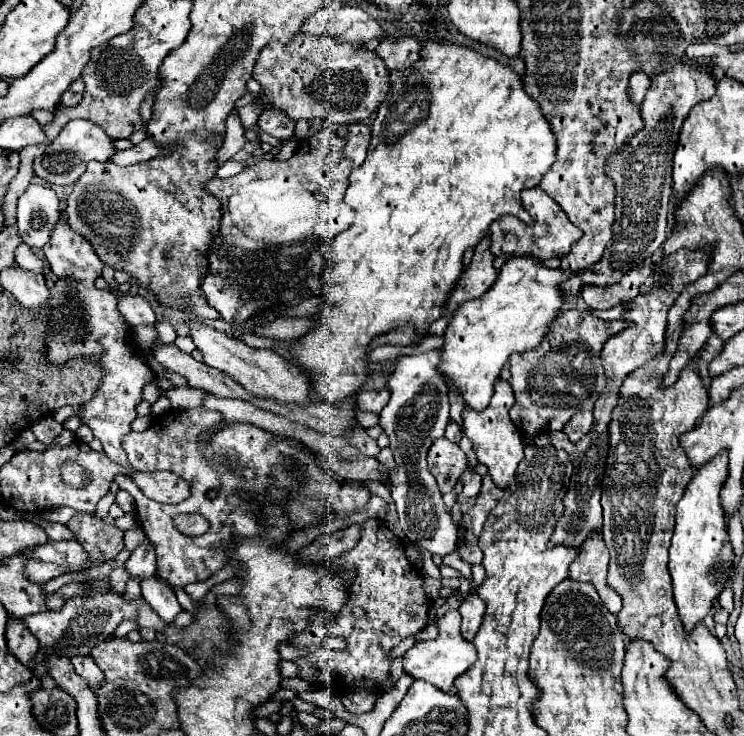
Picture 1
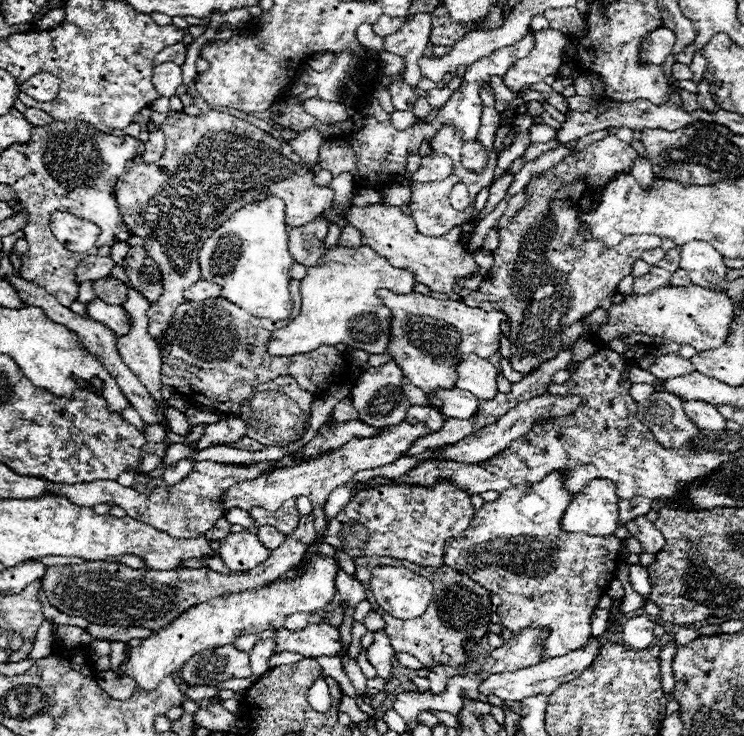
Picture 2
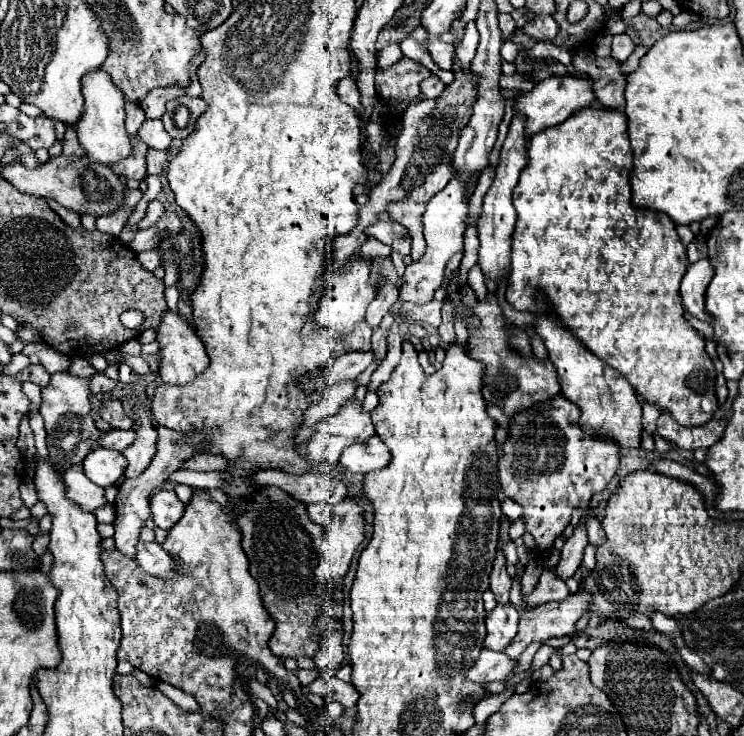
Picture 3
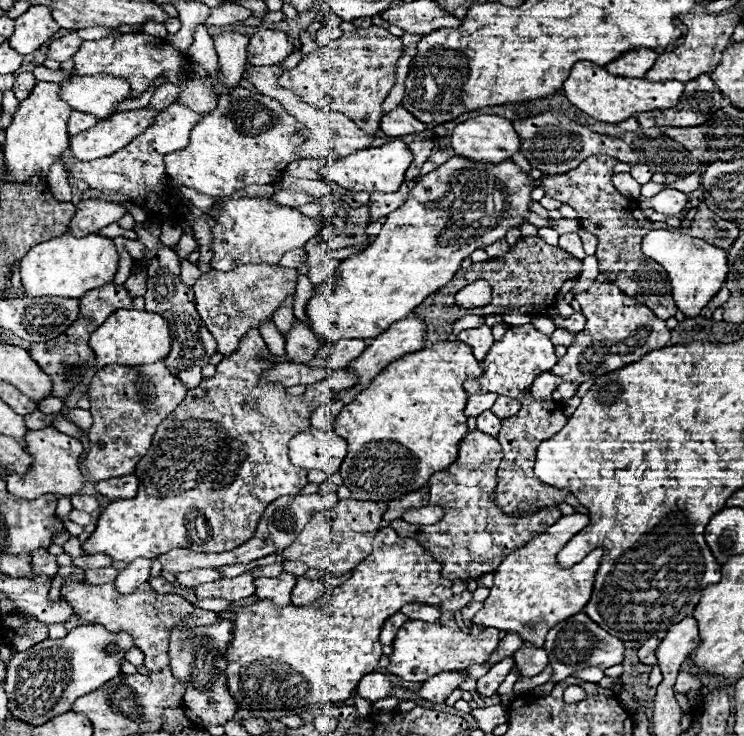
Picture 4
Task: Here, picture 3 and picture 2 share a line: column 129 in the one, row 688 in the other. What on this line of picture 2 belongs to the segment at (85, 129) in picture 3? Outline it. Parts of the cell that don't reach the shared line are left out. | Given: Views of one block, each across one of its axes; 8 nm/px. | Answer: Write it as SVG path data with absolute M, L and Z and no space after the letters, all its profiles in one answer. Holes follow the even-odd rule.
M318 554L318 558L310 562L302 578L296 578L292 582L274 582L270 586L246 590L242 594L226 594L226 598L212 598L210 602L206 602L206 606L194 606L194 610L186 610L182 618L170 622L170 626L164 626L162 630L158 630L158 634L152 634L140 646L132 648L124 656L124 662L120 664L116 674L120 678L134 678L138 690L150 692L156 690L166 676L174 674L186 664L186 660L202 650L214 650L226 644L234 644L234 640L244 634L258 634L268 628L278 630L284 626L286 616L296 612L318 612L332 600L336 592L336 566L336 560Z

